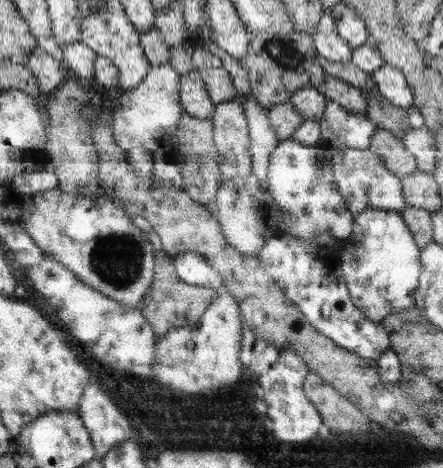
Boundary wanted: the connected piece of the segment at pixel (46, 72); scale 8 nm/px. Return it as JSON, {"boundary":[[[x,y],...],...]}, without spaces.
{"boundary":[[[35,48],[27,56],[26,65],[37,78],[40,93],[52,92],[65,80],[65,66],[44,49]]]}

